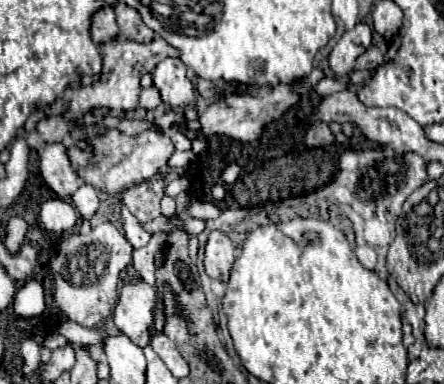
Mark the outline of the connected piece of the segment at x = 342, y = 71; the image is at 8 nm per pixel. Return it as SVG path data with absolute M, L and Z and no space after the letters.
M358 22L352 30L344 32L344 36L336 42L336 46L332 48L332 52L328 56L332 72L336 76L350 74L356 58L366 52L370 42L372 42L372 30L364 22Z

